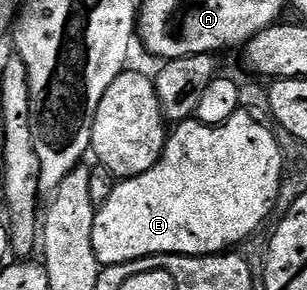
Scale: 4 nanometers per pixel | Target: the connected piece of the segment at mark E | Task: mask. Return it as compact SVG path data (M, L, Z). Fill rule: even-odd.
M239 110L223 125L212 127L203 125L196 121L178 123L172 128L171 134L165 140L165 148L159 157L159 161L147 173L139 173L130 179L122 179L116 184L107 197L105 203L97 207L97 216L93 226L93 248L95 257L100 261L102 267L130 263L136 259L146 259L152 255L220 255L228 252L236 243L241 243L252 231L261 227L261 222L272 213L273 207L278 206L277 195L281 192L281 180L285 173L286 156L281 150L281 139L273 136L272 126L264 127L266 124L257 120L248 111Z

